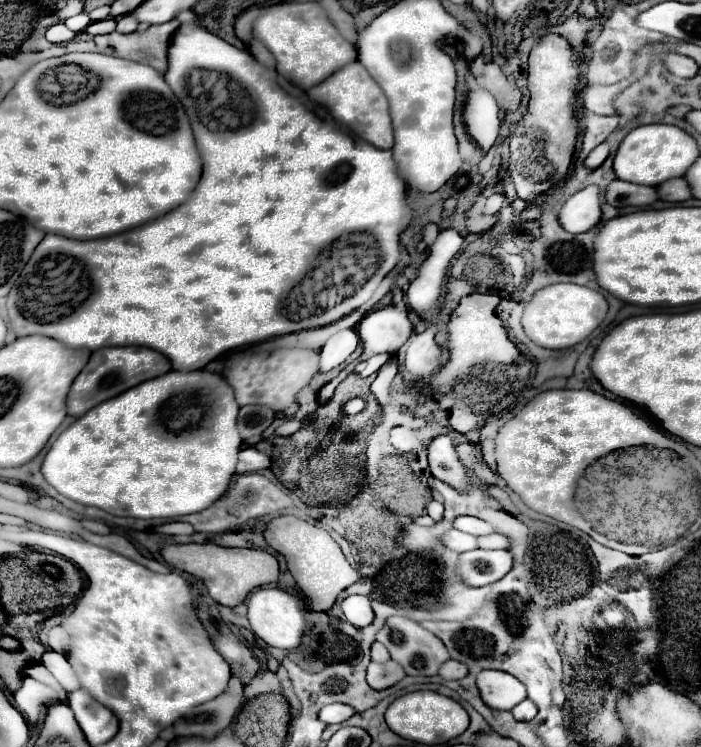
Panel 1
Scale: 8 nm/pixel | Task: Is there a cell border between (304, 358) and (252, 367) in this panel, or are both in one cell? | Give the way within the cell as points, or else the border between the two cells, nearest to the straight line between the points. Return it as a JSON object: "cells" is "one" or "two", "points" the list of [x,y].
{"cells":"one","points":[[280,374]]}

